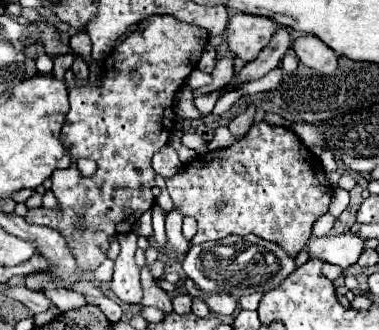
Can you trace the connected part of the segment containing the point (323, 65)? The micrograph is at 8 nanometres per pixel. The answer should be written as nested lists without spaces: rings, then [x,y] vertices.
[[[302,35],[294,39],[292,49],[306,67],[318,71],[320,75],[328,75],[338,67],[338,55],[314,35]]]

